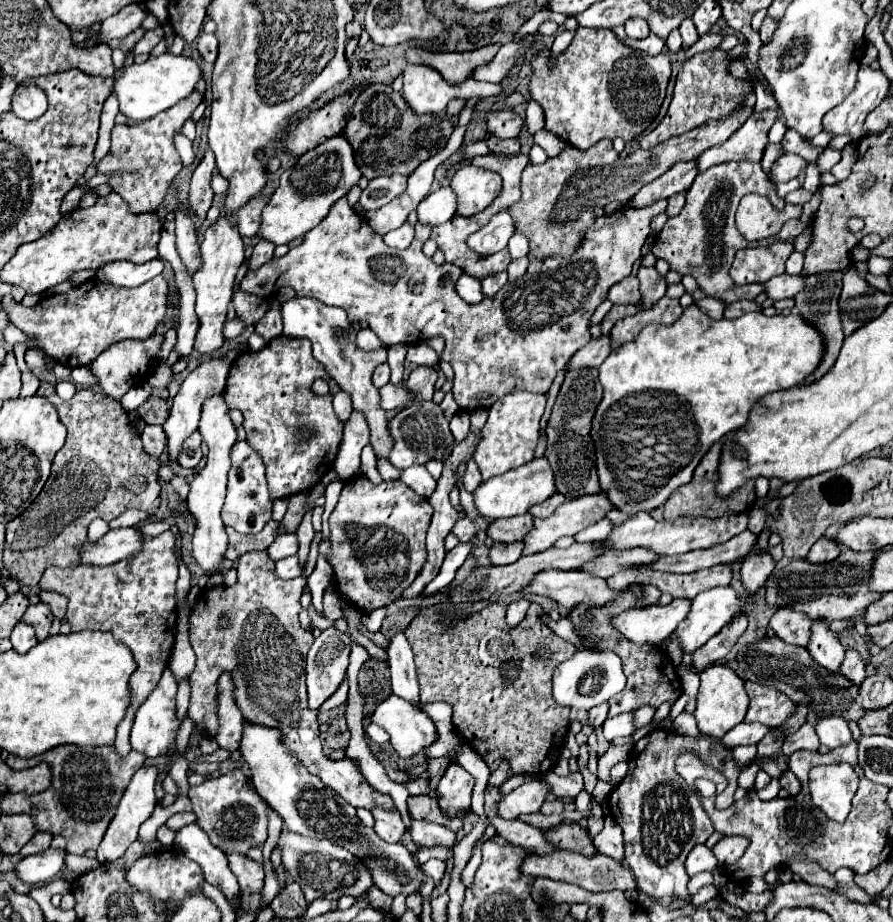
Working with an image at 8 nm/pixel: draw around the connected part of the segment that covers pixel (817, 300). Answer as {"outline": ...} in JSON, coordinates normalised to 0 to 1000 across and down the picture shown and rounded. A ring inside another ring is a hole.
{"outline":[[[919,296],[919,298],[904,298],[904,309],[901,313],[890,322],[890,331],[897,337],[897,344],[901,348],[906,348],[908,352],[913,352],[922,363],[924,363],[924,387],[919,392],[919,396],[901,411],[903,416],[908,416],[908,413],[917,413],[937,392],[940,379],[944,374],[944,359],[942,359],[942,348],[940,348],[940,335],[937,335],[937,324],[942,318],[942,296]]]}

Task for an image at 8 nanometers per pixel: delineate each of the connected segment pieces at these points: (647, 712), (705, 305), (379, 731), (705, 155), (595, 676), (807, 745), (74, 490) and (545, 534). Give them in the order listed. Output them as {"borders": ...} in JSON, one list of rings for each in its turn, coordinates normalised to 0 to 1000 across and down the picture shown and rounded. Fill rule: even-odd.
{"borders":[[[[720,766],[710,772],[710,786],[712,790],[718,790],[729,783],[735,769],[727,766]]],[[[789,322],[785,326],[781,326],[781,331],[785,333],[785,337],[789,337],[794,344],[798,346],[807,346],[810,344],[810,337],[812,337],[812,329],[807,329],[805,324],[801,322]]],[[[414,784],[409,790],[409,795],[421,806],[432,808],[437,804],[434,795],[419,784]]],[[[861,120],[857,125],[843,123],[812,155],[787,164],[781,170],[781,185],[787,188],[794,181],[816,177],[816,175],[841,175],[850,177],[854,170],[854,162],[859,157],[859,144],[866,136],[870,123]]],[[[648,704],[639,715],[630,717],[619,732],[619,758],[624,765],[630,765],[630,767],[662,769],[671,762],[682,760],[698,745],[700,745],[700,732],[695,726],[695,715],[691,715],[691,710],[684,706]],[[675,721],[677,721],[677,732],[673,732]]],[[[901,784],[895,793],[881,797],[877,810],[875,810],[872,815],[869,815],[865,821],[869,822],[873,819],[886,820],[892,812],[908,812],[908,815],[915,815],[917,808],[919,808],[919,806],[917,806],[917,802],[915,802],[915,795],[913,795],[910,786],[904,786],[904,784]]],[[[53,413],[44,418],[41,428],[55,433],[55,437],[62,439],[68,459],[75,463],[75,478],[59,498],[57,517],[53,520],[46,537],[35,546],[32,554],[24,556],[19,563],[8,567],[3,611],[10,624],[30,637],[41,637],[48,619],[55,613],[64,613],[64,615],[88,613],[91,591],[97,585],[97,572],[104,563],[113,561],[118,565],[124,565],[142,552],[156,552],[171,559],[178,550],[178,535],[180,535],[176,524],[178,500],[160,491],[158,476],[147,467],[144,450],[131,433],[120,431],[115,426],[104,426],[102,422],[88,422],[77,435],[68,435],[62,426],[62,420]]],[[[677,535],[653,537],[651,541],[637,541],[613,563],[599,563],[595,578],[588,582],[588,602],[615,595],[626,582],[644,582],[655,572],[673,565],[686,554],[686,546],[677,541]]]]}

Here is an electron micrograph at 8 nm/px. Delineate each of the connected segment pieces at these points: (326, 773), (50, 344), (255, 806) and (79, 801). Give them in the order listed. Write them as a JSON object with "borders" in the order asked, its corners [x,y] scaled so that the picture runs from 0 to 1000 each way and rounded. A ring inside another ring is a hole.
{"borders":[[[[279,598],[279,600],[270,602],[265,608],[268,630],[263,637],[230,641],[225,645],[221,663],[214,665],[214,684],[212,684],[214,702],[221,710],[221,721],[212,734],[212,741],[214,741],[212,778],[218,784],[227,784],[234,799],[241,799],[243,786],[245,786],[243,784],[243,734],[250,728],[256,728],[261,732],[261,739],[263,739],[263,758],[265,758],[265,765],[268,765],[274,780],[279,780],[281,784],[297,786],[297,789],[315,791],[317,799],[324,808],[324,815],[333,823],[337,823],[337,828],[351,841],[359,843],[359,847],[366,854],[377,858],[395,875],[406,875],[406,877],[415,877],[418,873],[440,875],[440,867],[436,862],[429,862],[420,856],[413,856],[413,851],[409,849],[409,845],[404,843],[404,838],[398,834],[398,830],[391,823],[373,825],[362,817],[359,804],[357,804],[355,773],[351,769],[346,769],[346,765],[344,765],[344,745],[342,745],[342,710],[344,710],[344,706],[353,693],[348,684],[344,684],[335,678],[335,663],[337,663],[335,650],[337,650],[337,643],[342,637],[342,628],[335,626],[335,628],[317,630],[308,624],[306,615],[308,615],[308,611],[299,604],[297,598]],[[247,665],[256,667],[256,671],[259,671],[256,682],[243,680],[243,671]]],[[[183,298],[149,311],[127,311],[111,307],[106,303],[82,311],[71,320],[48,322],[39,333],[28,333],[17,326],[12,320],[1,324],[3,337],[10,342],[10,348],[37,363],[41,374],[64,394],[82,400],[100,396],[113,381],[138,368],[167,368],[176,352],[183,348],[189,329],[189,309]]],[[[261,834],[243,845],[232,845],[221,854],[212,856],[212,867],[216,871],[216,881],[221,885],[221,894],[233,905],[239,915],[243,914],[243,919],[250,925],[270,925],[277,927],[277,923],[281,919],[295,919],[295,914],[299,912],[299,895],[301,895],[301,880],[303,875],[297,871],[297,867],[288,860],[288,856],[279,849],[279,843],[270,836],[270,834]]],[[[66,808],[44,819],[39,823],[19,823],[19,819],[8,821],[8,830],[12,834],[37,832],[46,825],[53,825],[59,836],[57,854],[44,862],[6,862],[1,877],[10,884],[32,882],[37,884],[37,893],[41,893],[41,901],[55,901],[59,906],[68,906],[75,912],[75,923],[84,927],[93,927],[97,921],[109,921],[122,890],[129,884],[129,875],[144,851],[147,843],[160,830],[162,819],[147,815],[142,821],[133,821],[127,810],[86,810],[86,808]]]]}

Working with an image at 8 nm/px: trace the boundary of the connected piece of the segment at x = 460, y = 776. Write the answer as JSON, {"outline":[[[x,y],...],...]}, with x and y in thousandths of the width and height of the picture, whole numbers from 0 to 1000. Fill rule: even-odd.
{"outline":[[[505,825],[498,834],[498,841],[494,843],[489,858],[492,858],[492,873],[503,884],[510,886],[527,875],[527,858],[532,851],[532,843],[521,836],[514,828]]]}

